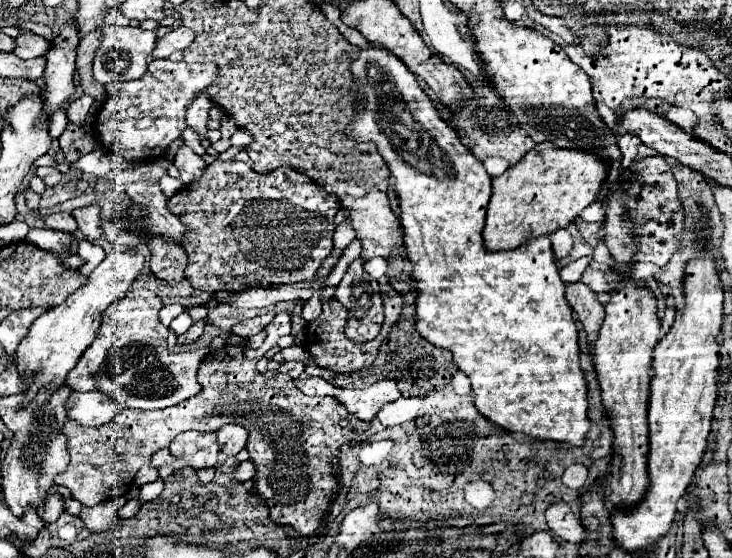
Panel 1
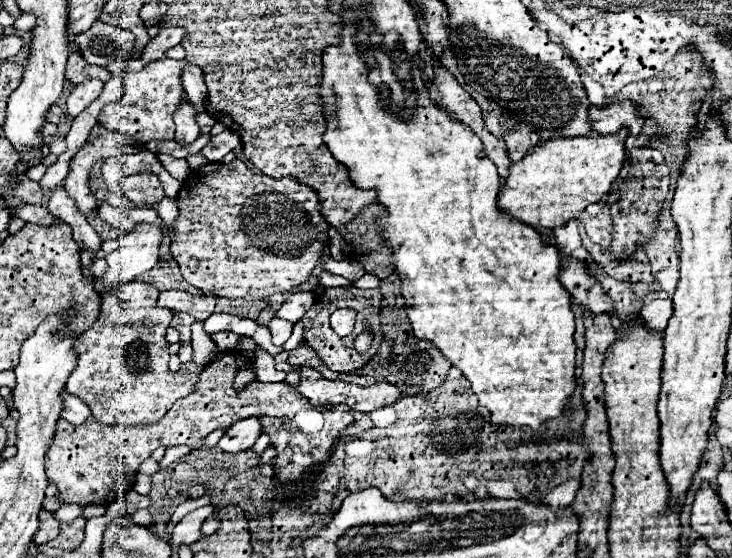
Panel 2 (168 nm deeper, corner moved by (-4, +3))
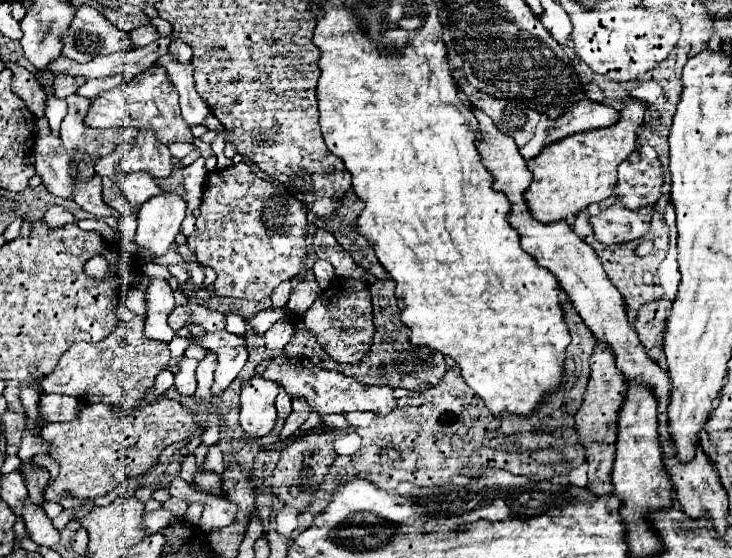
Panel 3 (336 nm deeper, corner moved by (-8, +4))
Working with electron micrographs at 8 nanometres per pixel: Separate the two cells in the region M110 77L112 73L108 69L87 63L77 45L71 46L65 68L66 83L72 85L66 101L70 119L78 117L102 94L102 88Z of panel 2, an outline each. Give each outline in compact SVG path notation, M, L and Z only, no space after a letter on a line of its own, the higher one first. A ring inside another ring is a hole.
M77 45L71 46L70 55L65 68L65 80L72 86L79 85L86 80L98 79L102 82L110 81L112 73L108 69L87 63Z
M92 79L72 86L66 101L69 118L73 119L83 113L102 94L104 84L98 79Z

